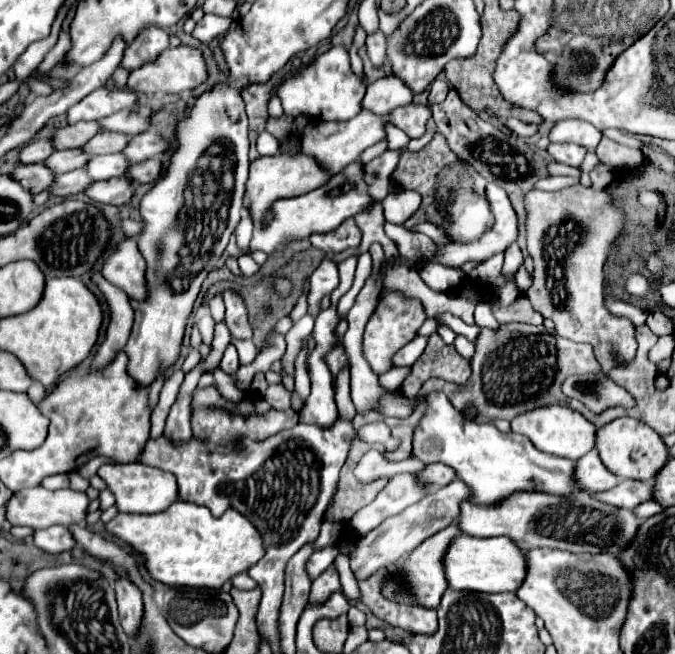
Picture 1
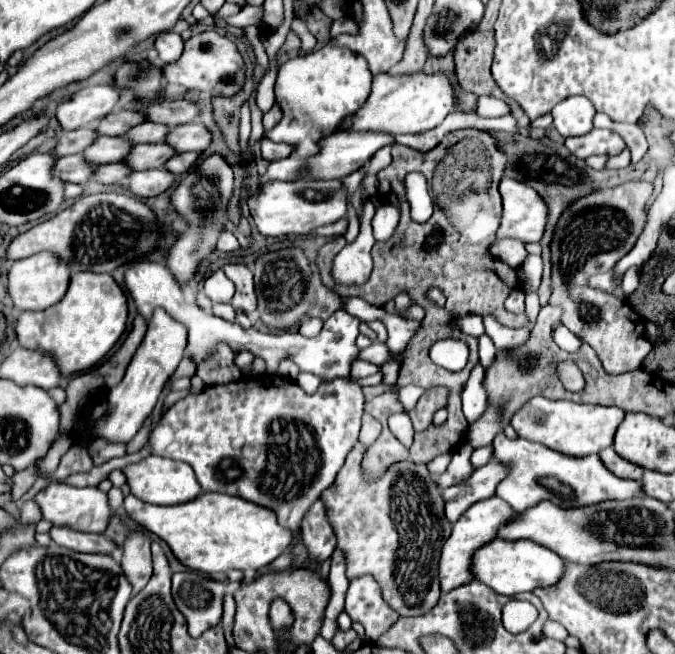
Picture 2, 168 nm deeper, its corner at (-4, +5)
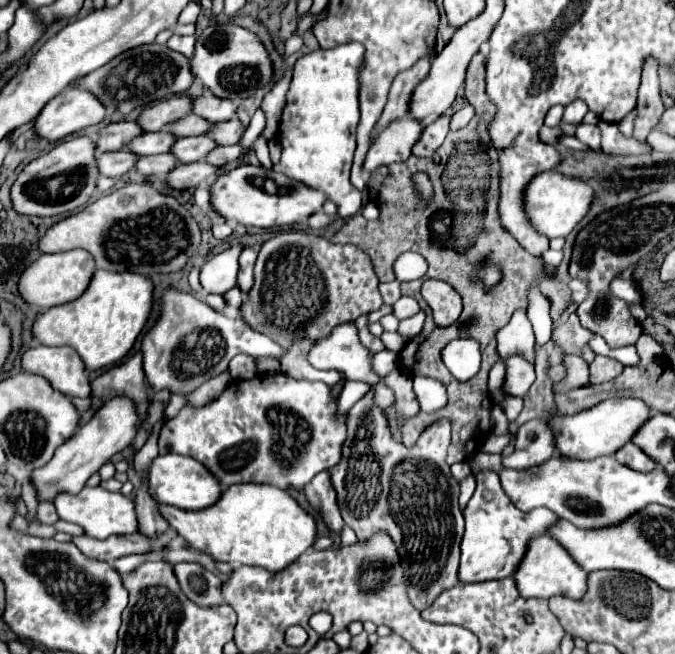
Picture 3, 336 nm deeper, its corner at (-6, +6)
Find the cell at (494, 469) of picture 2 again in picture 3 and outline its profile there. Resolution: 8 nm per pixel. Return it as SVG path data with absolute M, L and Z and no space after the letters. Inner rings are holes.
M548 417L532 419L524 423L516 433L516 451L508 457L502 457L502 465L508 469L530 469L550 459L556 453L554 437L548 429Z

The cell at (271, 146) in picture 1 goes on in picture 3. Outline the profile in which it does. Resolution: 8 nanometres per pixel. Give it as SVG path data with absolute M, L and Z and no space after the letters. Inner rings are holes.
M346 43L334 49L318 49L302 55L294 63L294 75L286 97L286 107L278 127L278 141L282 145L282 157L272 167L286 177L302 181L310 187L322 189L328 193L330 201L338 205L340 217L352 217L362 209L362 195L350 183L350 167L356 149L356 125L360 119L358 113L358 85L360 85L360 69L364 67L364 47L360 43Z

